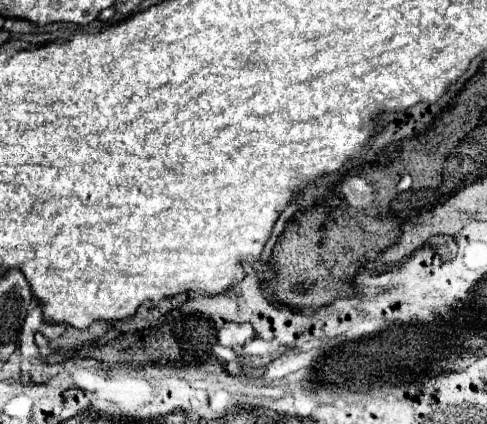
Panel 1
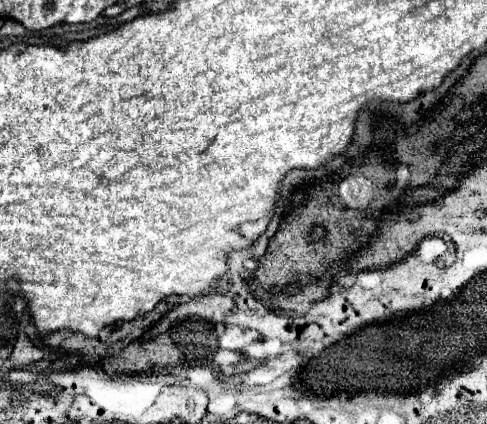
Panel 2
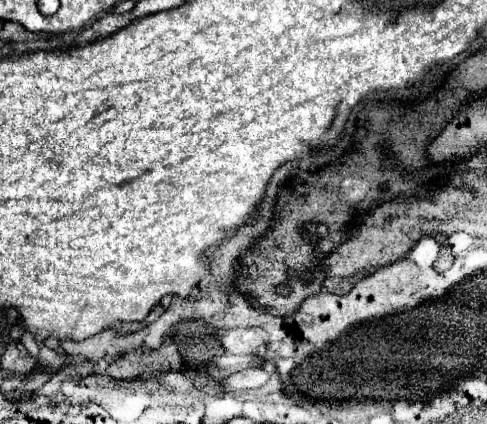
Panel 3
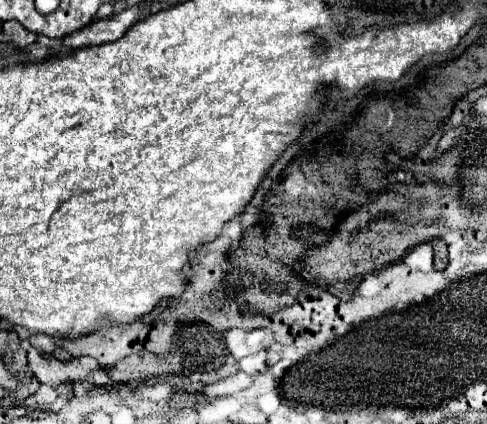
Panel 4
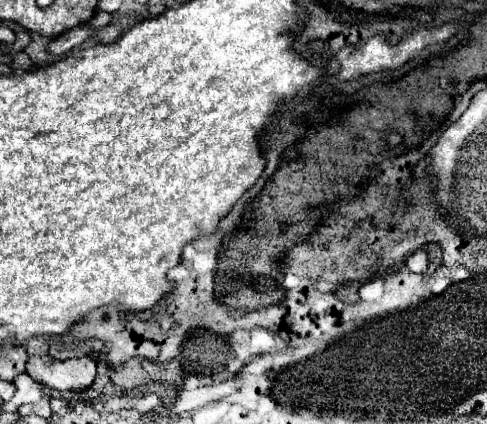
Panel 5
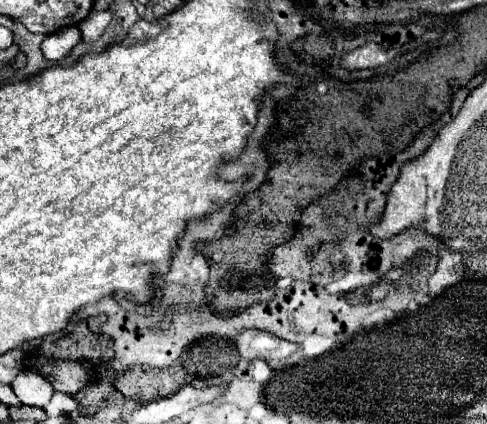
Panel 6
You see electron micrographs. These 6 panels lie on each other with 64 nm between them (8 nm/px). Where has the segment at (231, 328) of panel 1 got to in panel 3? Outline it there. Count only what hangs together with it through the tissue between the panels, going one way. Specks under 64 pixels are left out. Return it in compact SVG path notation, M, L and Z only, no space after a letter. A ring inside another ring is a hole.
M232 328L232 330L226 330L222 338L224 348L232 354L254 354L256 348L266 342L268 342L268 334L260 328L250 328L250 330Z

